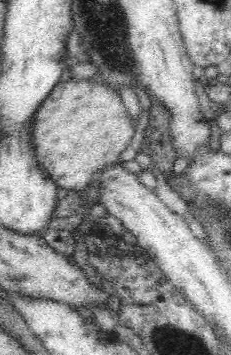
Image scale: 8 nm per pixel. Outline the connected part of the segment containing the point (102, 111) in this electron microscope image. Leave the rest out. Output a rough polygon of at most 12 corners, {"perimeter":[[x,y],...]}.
{"perimeter":[[105,82],[58,83],[35,116],[39,167],[83,200],[135,133]]}

